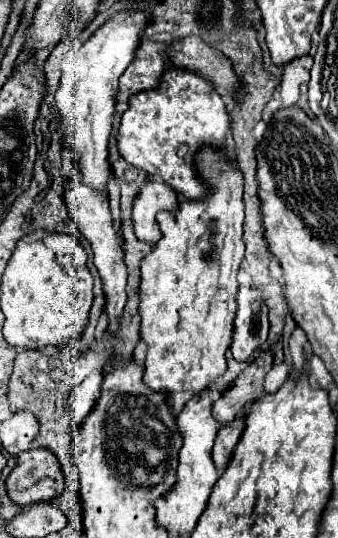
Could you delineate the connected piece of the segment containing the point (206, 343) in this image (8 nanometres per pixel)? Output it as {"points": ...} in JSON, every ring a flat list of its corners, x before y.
{"points":[[203,150,197,158,197,168,199,174,203,174,203,178,209,182,211,186,211,194,205,200,187,200,183,204,179,204,179,210,175,214,169,212,159,212,157,220,163,232,163,238,153,246,153,252,149,256,143,258,141,262,141,288,139,288,139,316,141,316,141,328,139,328,139,336,141,340,147,344,147,360,145,360,145,374,143,374,143,382,151,388,151,390,159,390,165,398,167,404,171,406,171,412,175,416,179,416,179,410,183,410,183,406,193,398,193,394,201,394,203,390,207,390,207,386,211,382,215,382,219,376,223,376,223,372,227,370,227,350,231,346,231,338,233,338,233,318,237,312,237,272,239,272,239,264,243,260,245,254,245,244,243,244,243,176,237,168,233,168,231,158,225,158,223,152,215,150]]}

